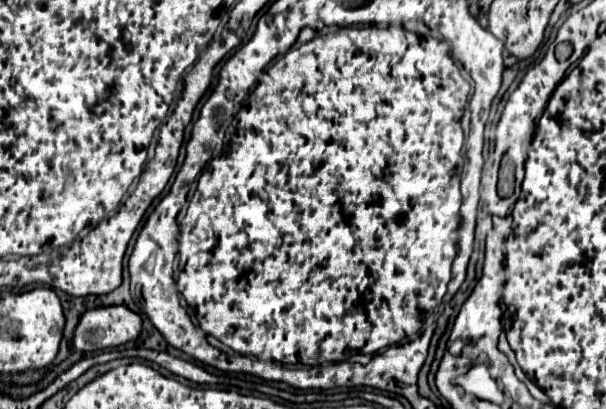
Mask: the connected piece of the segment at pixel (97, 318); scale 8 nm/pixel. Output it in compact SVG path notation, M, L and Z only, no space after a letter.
M98 307L86 311L76 329L72 345L78 351L102 351L134 341L142 331L142 319L126 307Z

